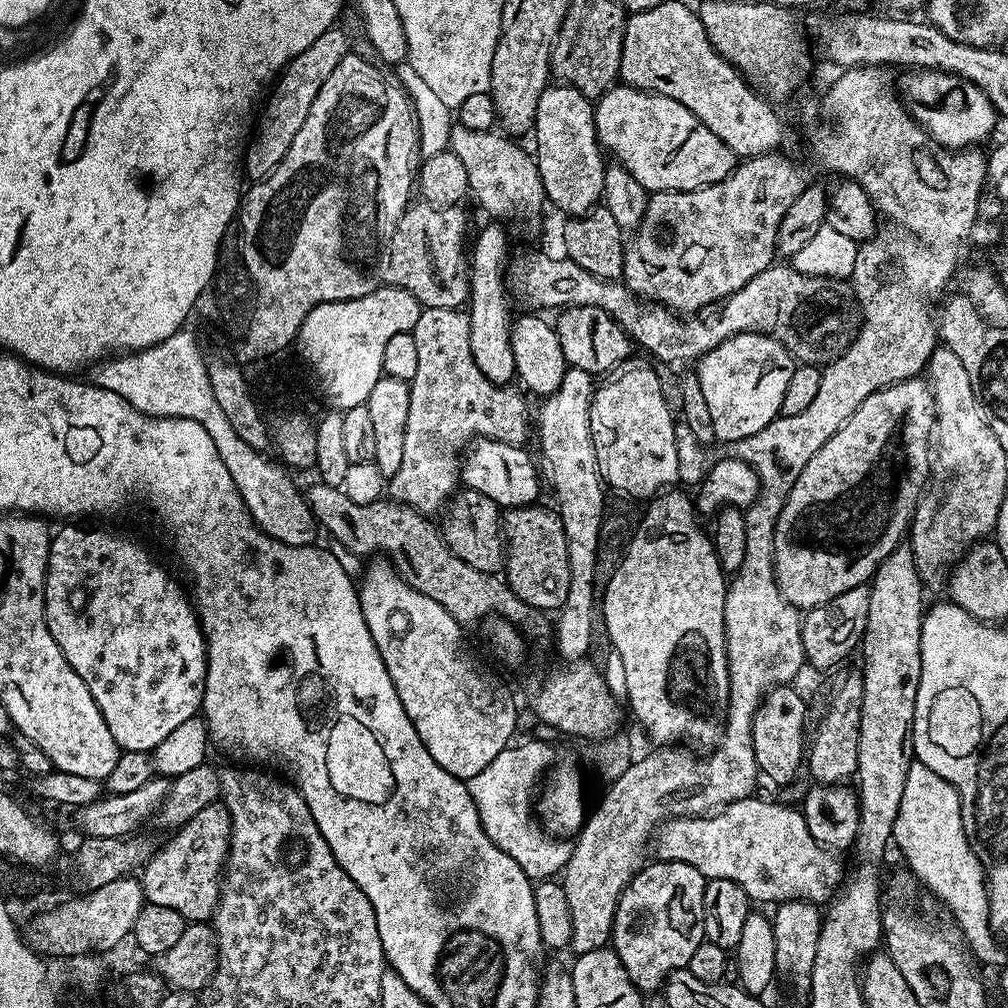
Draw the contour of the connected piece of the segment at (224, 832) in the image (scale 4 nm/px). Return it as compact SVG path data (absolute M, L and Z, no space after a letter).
M223 803L202 806L198 814L175 829L165 844L161 843L138 879L144 888L144 899L154 906L178 910L185 922L208 922L220 900L220 881L224 861L228 858L228 840L232 836L232 823Z

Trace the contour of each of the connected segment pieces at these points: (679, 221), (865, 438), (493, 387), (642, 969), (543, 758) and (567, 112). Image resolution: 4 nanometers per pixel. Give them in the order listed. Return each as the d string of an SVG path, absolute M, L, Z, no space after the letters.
M775 151L745 159L722 182L705 188L651 193L640 227L631 233L624 250L622 283L642 300L662 304L677 314L696 314L742 290L750 278L758 278L762 270L772 267L778 256L778 226L782 226L794 198L806 187L795 162L780 155Z
M927 379L903 380L890 385L889 388L883 388L874 394L870 394L870 398L866 398L866 402L862 402L862 406L858 406L858 410L854 410L854 414L850 414L848 421L826 442L826 446L822 446L822 450L818 450L818 454L814 454L814 458L810 458L810 462L806 462L806 470L802 470L802 474L798 474L798 482L794 482L788 500L784 503L782 514L776 523L776 537L774 538L776 581L778 582L778 590L782 594L782 598L786 598L786 602L790 602L795 608L801 610L822 606L826 602L830 602L830 598L838 598L838 594L846 594L846 590L854 590L854 586L868 584L876 572L876 567L895 548L901 547L903 540L900 539L903 536L905 539L909 535L912 522L916 518L916 510L920 507L922 497L930 484L928 440L930 444L930 437L933 432L934 405L932 390Z
M424 308L418 322L414 322L411 334L414 347L418 350L418 371L408 386L410 418L406 418L406 447L402 454L402 466L398 466L398 474L387 481L386 492L399 504L409 504L414 510L433 514L453 499L457 491L456 483L459 485L462 480L461 452L473 440L483 438L507 444L525 443L524 439L528 436L528 404L524 401L523 391L515 392L515 387L490 382L490 378L478 370L470 350L467 311L458 308Z
M657 859L656 864L645 863L636 873L636 877L626 886L620 895L620 901L614 914L612 923L612 939L610 947L616 951L622 966L630 974L634 986L641 993L659 993L663 989L664 981L669 972L677 972L680 968L687 968L694 950L698 950L704 939L704 886L705 878L702 873L686 862Z
M524 740L521 744L516 742L504 748L502 754L486 766L486 770L478 770L478 774L466 782L470 798L474 798L482 830L486 830L486 838L490 838L498 850L514 858L533 882L563 873L572 853L572 844L567 839L549 836L534 819L534 797L538 785L553 764L552 748L546 741Z
M563 82L549 83L541 98L538 99L536 121L534 127L534 135L536 134L536 148L534 147L534 159L538 166L538 174L542 178L542 186L544 187L544 194L549 205L553 204L560 212L565 212L565 217L571 218L574 216L584 216L587 212L591 212L593 208L601 203L604 194L604 169L606 167L606 156L600 146L600 140L596 137L596 110L593 101L589 97L583 96L577 88L572 87L571 84Z

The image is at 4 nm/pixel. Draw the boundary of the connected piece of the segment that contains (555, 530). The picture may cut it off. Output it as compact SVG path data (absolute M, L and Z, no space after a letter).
M543 504L509 509L502 520L505 537L504 576L515 596L533 611L559 611L570 590L569 550L559 511Z

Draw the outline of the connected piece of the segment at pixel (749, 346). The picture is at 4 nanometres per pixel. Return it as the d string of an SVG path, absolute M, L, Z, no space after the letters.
M743 332L700 357L694 373L702 386L716 440L735 442L758 434L780 415L782 394L794 367L792 355L773 336L762 332Z

